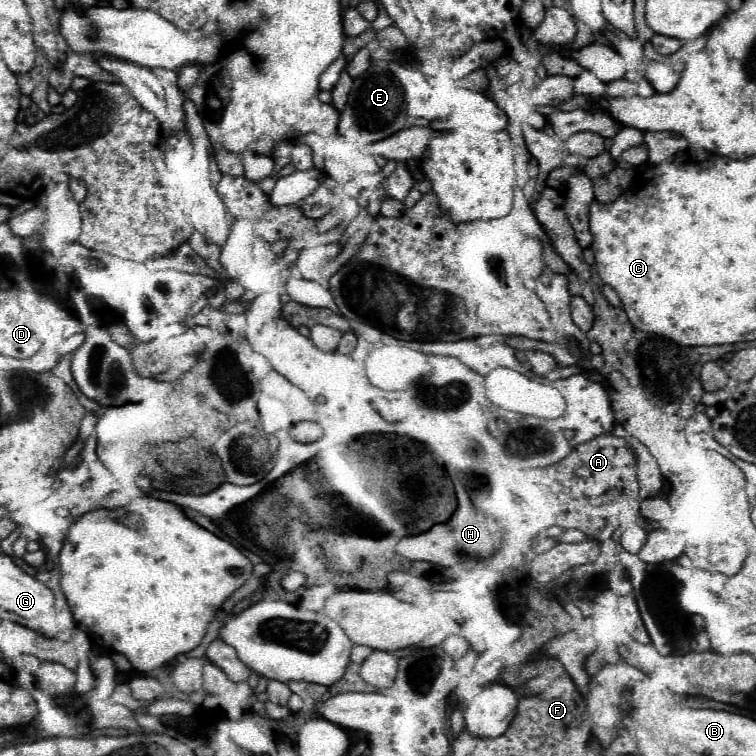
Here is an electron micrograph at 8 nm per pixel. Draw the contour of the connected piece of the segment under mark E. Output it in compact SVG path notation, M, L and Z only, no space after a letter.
M372 64L362 76L354 78L354 86L350 92L350 100L348 106L344 108L344 112L340 114L340 124L338 124L338 132L344 136L348 134L348 138L362 138L362 144L372 144L378 142L382 138L392 136L394 132L398 132L400 128L406 126L406 108L404 108L404 92L400 90L400 84L396 80L396 76L384 66L384 64Z

